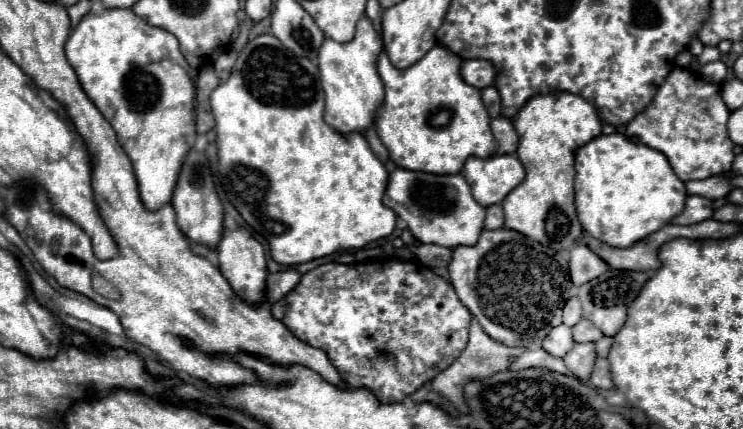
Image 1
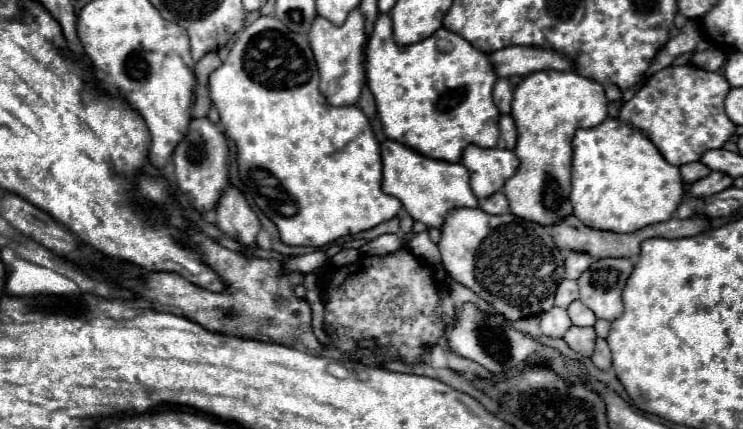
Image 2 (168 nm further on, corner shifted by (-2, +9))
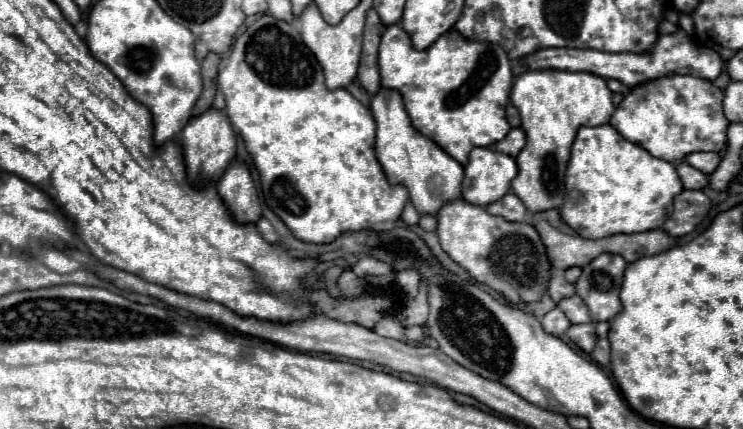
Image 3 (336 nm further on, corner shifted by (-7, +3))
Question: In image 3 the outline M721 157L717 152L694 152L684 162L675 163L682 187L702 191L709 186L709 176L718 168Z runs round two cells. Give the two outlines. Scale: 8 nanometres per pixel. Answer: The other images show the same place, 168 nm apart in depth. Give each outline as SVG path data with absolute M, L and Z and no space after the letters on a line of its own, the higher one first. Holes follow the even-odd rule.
M694 152L694 154L686 156L685 161L703 174L710 176L718 168L721 157L717 152Z
M686 161L675 165L684 189L702 191L702 188L709 186L709 176L690 166Z

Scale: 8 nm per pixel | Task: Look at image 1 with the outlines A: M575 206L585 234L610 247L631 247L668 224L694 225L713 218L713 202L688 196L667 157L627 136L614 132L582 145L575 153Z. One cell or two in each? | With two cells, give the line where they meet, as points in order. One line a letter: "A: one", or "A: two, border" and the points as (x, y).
A: two, border (688, 196), (682, 211), (671, 220), (672, 223)

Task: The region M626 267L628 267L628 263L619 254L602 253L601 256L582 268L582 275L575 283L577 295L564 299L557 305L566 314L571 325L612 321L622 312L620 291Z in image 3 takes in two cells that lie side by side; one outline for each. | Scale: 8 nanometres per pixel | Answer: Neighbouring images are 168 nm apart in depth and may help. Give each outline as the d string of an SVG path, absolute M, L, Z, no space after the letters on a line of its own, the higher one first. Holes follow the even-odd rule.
M602 253L592 260L575 283L593 323L612 321L623 310L620 291L628 263L619 254Z
M574 295L570 299L564 299L561 303L558 303L557 307L566 314L567 320L570 320L571 325L593 322L588 307L586 307L586 303L582 301L580 296Z

